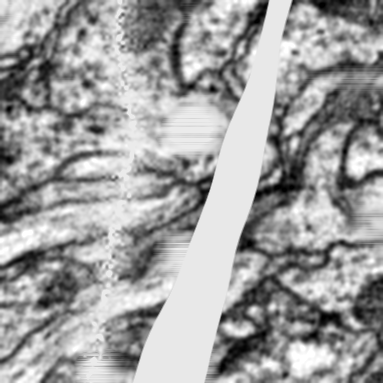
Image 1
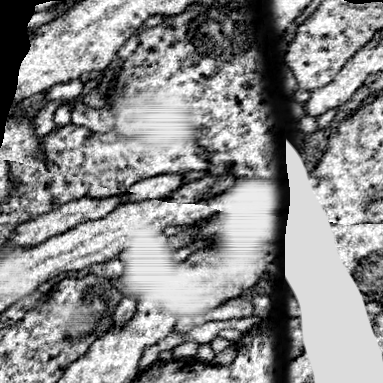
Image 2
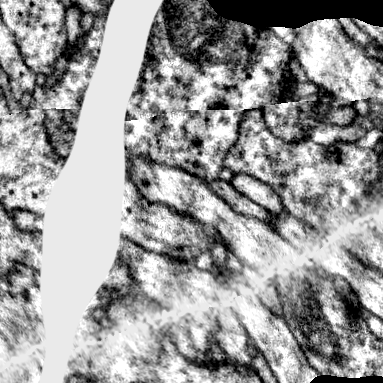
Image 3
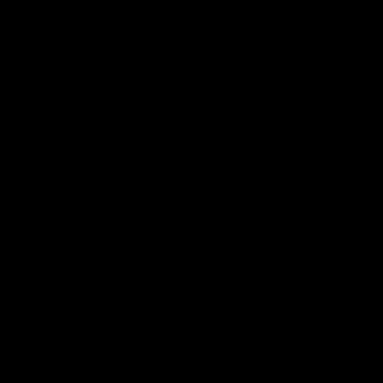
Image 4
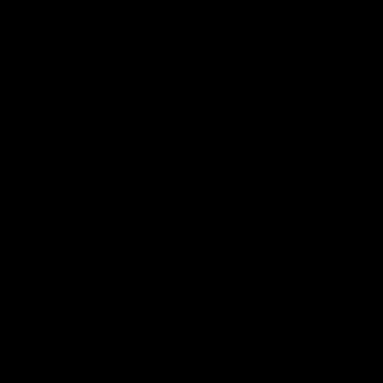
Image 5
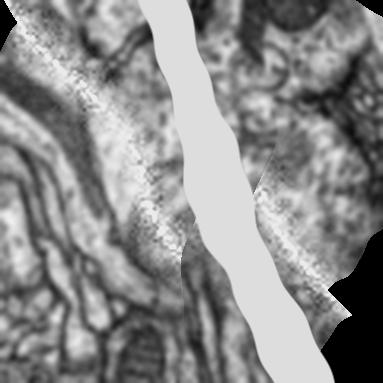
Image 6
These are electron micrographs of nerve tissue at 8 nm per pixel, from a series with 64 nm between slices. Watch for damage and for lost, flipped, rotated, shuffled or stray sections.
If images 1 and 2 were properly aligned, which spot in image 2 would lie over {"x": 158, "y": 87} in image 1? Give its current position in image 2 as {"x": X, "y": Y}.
{"x": 246, "y": 88}

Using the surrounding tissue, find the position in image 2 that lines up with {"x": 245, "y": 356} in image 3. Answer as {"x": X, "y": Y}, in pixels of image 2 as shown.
{"x": 167, "y": 358}

